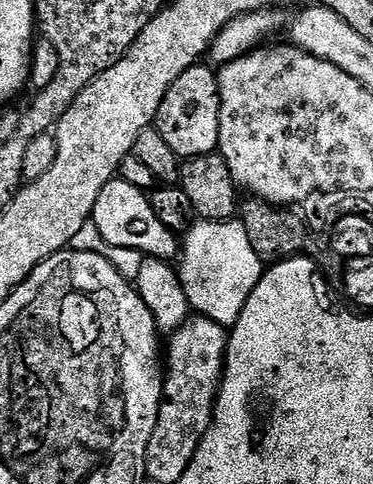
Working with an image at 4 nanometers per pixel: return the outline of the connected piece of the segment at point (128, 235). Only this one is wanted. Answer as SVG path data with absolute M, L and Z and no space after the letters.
M118 176L101 188L93 220L97 224L97 232L101 232L109 244L117 244L117 248L133 248L146 257L166 260L174 259L180 253L181 242L176 231L165 228L165 224L157 220L150 197L144 191L133 188L133 184L125 184L125 180Z

